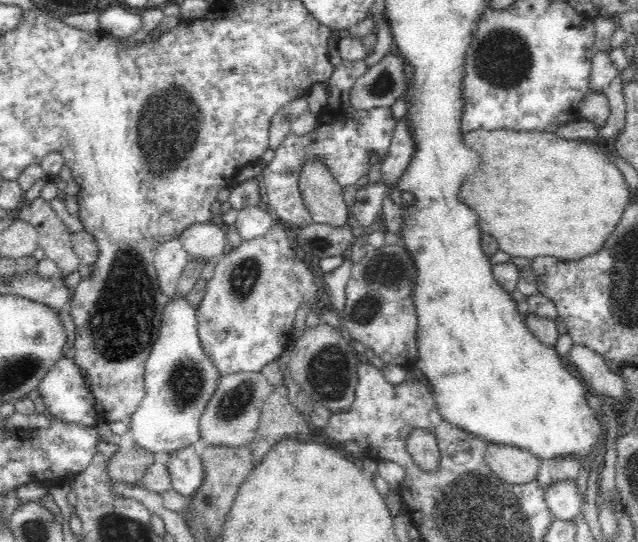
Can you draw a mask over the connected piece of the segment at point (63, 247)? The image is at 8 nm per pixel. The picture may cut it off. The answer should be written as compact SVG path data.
M41 195L36 197L30 203L23 203L16 212L18 220L25 221L26 223L34 226L37 234L39 235L39 247L45 252L45 257L52 260L58 266L60 273L64 278L74 273L81 266L78 255L74 252L71 235L73 234L68 230L68 222L60 219L50 206L50 202L45 200Z

